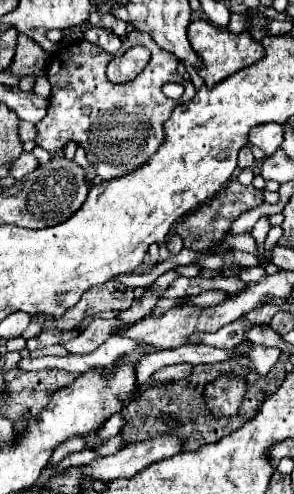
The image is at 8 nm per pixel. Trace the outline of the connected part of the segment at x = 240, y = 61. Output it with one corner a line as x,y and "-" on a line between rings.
196,19
188,25
188,39
192,49
200,55
204,67
198,71
198,75
204,79
204,85
210,89
216,83
220,83
222,79
238,73
244,67
250,67
252,63
256,63
262,55
264,55
264,47
252,39
252,35
242,33
242,35
234,35
228,29
218,29
216,25
204,21
204,19

